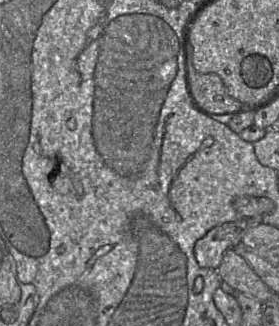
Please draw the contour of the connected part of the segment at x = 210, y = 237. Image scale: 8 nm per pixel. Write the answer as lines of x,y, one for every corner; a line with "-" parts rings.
261,217
240,218
210,229
194,246
194,254
199,266
217,270
224,253
242,242
243,235
249,227
262,223

